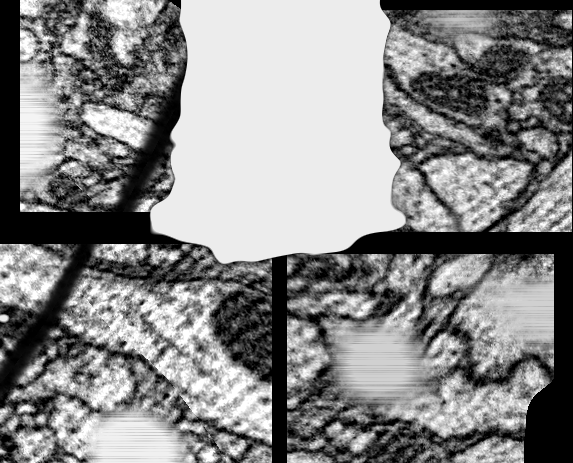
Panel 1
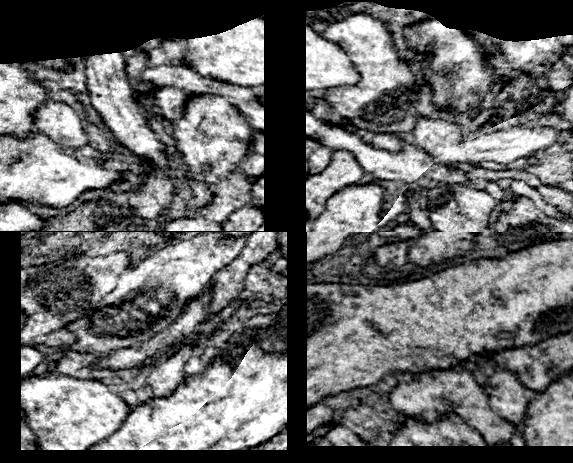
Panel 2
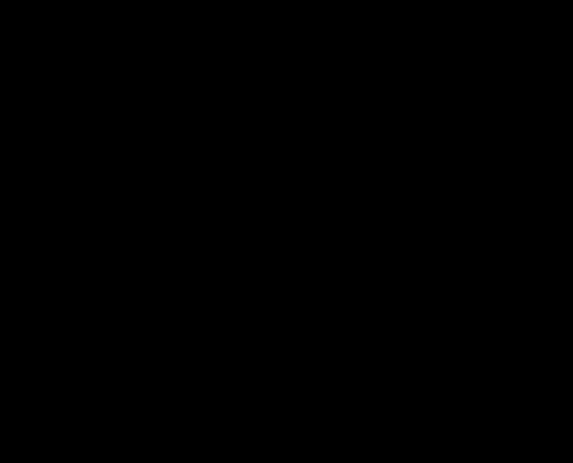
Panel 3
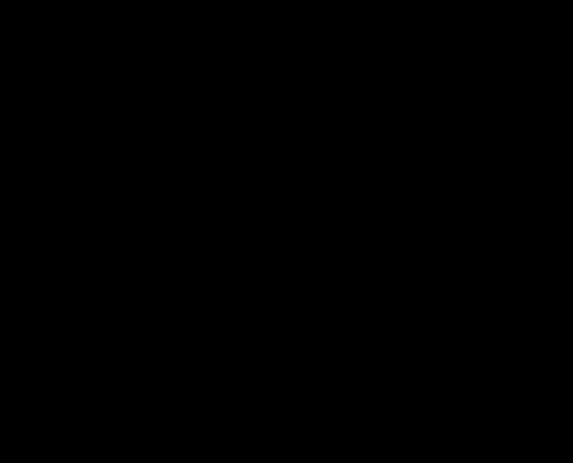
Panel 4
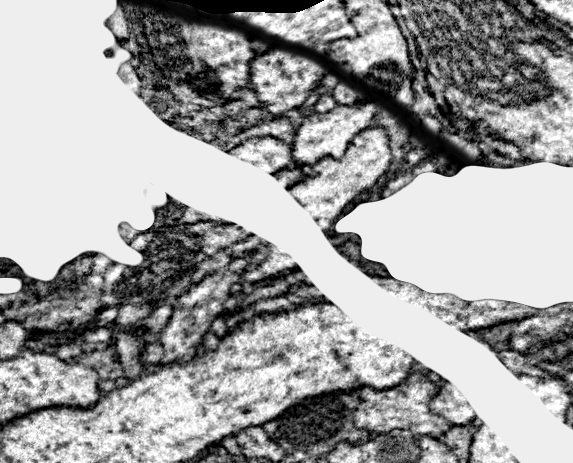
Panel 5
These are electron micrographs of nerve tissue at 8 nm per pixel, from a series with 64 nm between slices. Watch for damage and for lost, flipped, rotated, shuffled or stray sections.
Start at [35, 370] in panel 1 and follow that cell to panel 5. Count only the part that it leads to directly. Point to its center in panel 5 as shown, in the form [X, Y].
[452, 401]

